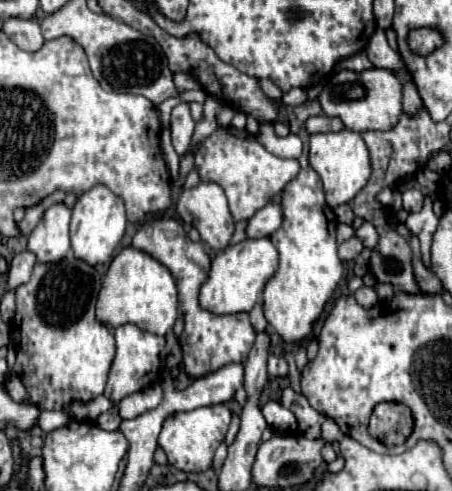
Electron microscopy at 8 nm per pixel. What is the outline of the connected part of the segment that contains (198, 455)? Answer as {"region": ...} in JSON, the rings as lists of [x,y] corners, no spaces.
{"region":[[[210,405],[194,411],[174,413],[164,421],[162,431],[158,435],[158,445],[164,449],[170,465],[174,465],[184,473],[200,473],[210,469],[214,451],[224,441],[228,425],[230,425],[230,409],[226,405]]]}

